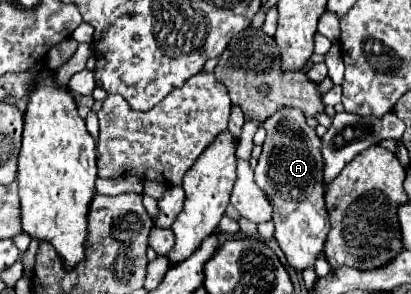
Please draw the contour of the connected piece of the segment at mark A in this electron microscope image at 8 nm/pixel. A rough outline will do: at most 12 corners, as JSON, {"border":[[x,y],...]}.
{"border":[[304,112],[264,120],[256,184],[296,270],[330,232],[322,142]]}

